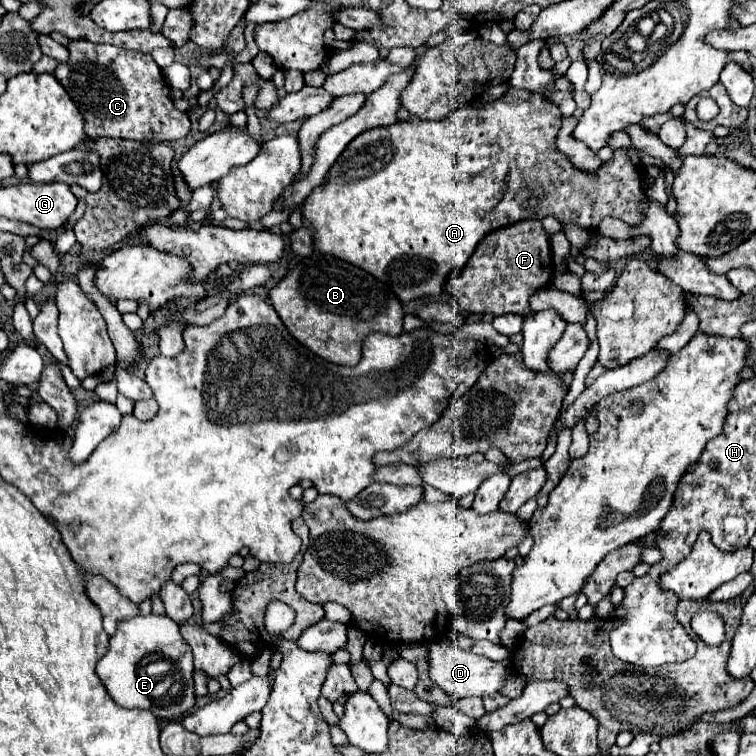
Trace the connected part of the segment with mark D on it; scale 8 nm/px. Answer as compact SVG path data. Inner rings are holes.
M454 639L436 641L430 645L430 677L454 701L464 699L464 697L496 695L500 691L500 687L506 683L508 675L510 675L510 663L508 661L496 663L484 655L472 655L468 651L462 651Z

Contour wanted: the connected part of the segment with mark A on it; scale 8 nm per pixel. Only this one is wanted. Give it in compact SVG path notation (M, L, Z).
M510 87L508 93L496 101L484 101L484 103L472 101L470 105L464 105L464 107L452 111L448 117L444 117L440 121L410 119L410 121L398 121L388 127L374 127L374 129L364 131L336 159L336 163L332 165L332 169L326 175L326 181L320 187L316 187L316 191L312 191L312 195L308 195L308 199L304 201L304 219L308 223L312 223L312 227L314 227L316 249L322 253L334 255L338 259L344 259L344 261L372 273L374 277L384 281L398 295L400 301L412 301L412 299L420 299L426 295L440 295L442 285L450 277L450 273L462 269L466 265L466 261L470 259L470 255L476 251L476 245L480 243L480 239L484 239L486 235L490 235L496 229L502 229L502 227L508 227L508 225L514 225L514 223L520 223L526 219L544 219L548 215L556 217L562 223L580 225L582 229L596 229L604 217L618 217L628 225L638 225L640 221L644 221L644 211L648 207L646 197L644 197L644 187L642 187L642 171L644 169L630 161L630 149L616 149L614 157L610 161L602 163L600 171L596 171L596 175L588 175L588 171L576 171L576 167L572 167L572 163L568 163L568 157L560 155L560 151L556 151L556 135L560 131L560 119L562 119L562 113L556 103L550 103L542 95L532 95L530 91L516 91L514 93L514 87Z

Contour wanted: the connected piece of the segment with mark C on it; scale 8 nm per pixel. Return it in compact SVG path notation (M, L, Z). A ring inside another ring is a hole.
M86 39L70 41L68 51L68 63L58 63L54 75L84 115L86 135L90 139L120 137L134 141L174 141L188 135L190 119L170 101L170 87L152 55L124 51L116 45L92 43Z

